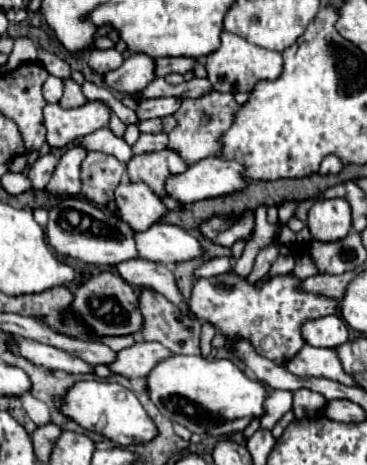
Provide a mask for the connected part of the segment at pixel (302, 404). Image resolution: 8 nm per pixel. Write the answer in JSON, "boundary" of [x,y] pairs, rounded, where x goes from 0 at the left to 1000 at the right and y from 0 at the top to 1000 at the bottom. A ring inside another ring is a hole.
{"boundary":[[[812,837],[801,841],[801,858],[796,858],[796,884],[807,892],[807,901],[823,901],[834,892],[856,892],[866,888],[877,875],[888,871],[888,858],[872,845],[856,845],[845,837]]]}

